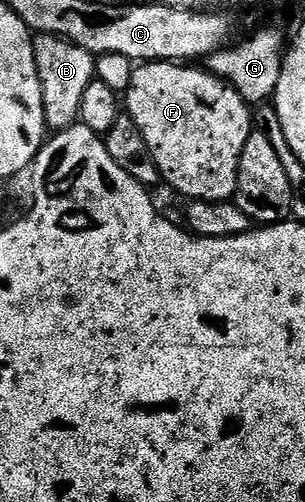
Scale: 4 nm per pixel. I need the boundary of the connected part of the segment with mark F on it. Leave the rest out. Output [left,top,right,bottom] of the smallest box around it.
[125,61,253,203]

